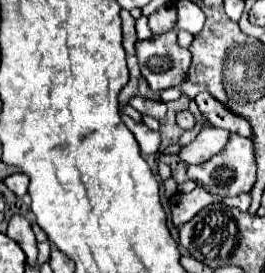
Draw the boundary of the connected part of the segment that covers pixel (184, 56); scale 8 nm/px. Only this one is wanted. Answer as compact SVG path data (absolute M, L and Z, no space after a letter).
M171 29L171 33L153 35L151 39L139 41L137 43L137 59L139 59L139 67L141 67L143 77L147 79L149 87L157 93L169 89L169 87L177 87L181 81L185 81L187 69L191 67L191 53L189 53L189 49L185 49L177 43L175 29Z

